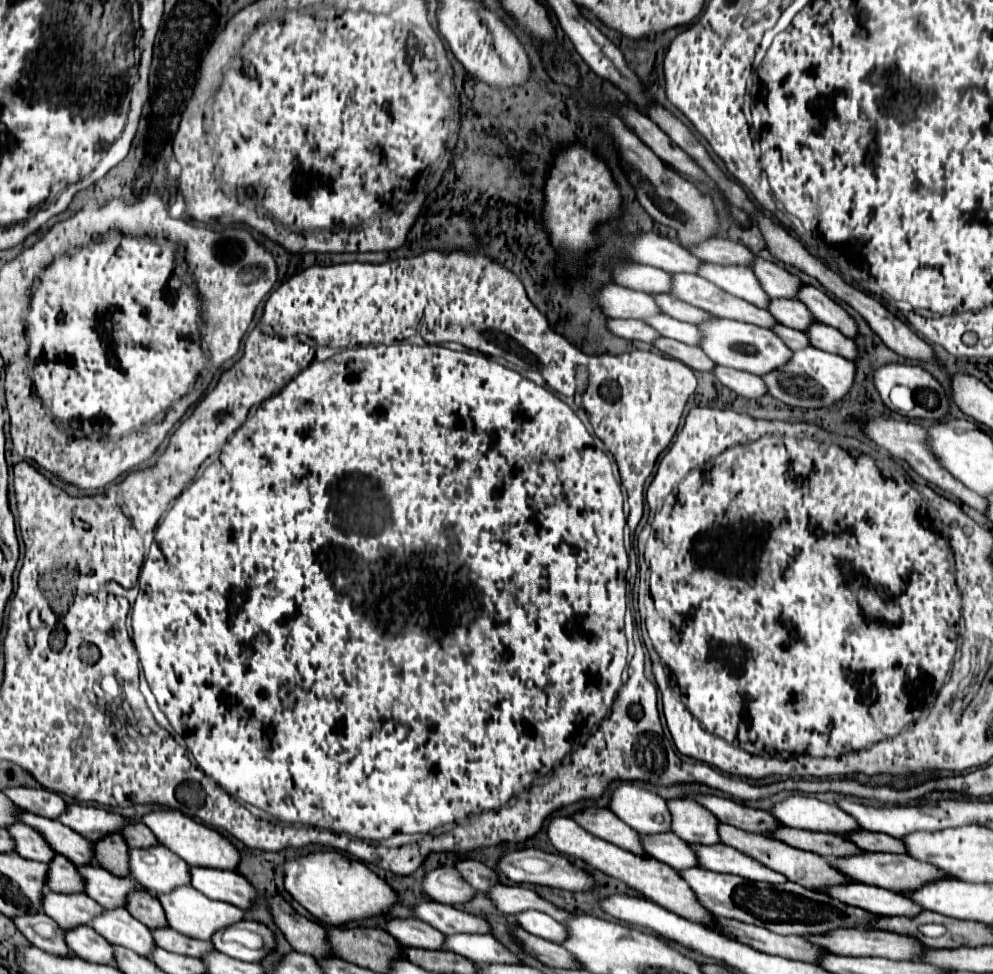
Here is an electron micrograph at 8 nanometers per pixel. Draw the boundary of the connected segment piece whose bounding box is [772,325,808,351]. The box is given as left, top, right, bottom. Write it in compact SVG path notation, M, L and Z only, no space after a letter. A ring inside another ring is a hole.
M774 325L774 327L772 327L772 333L776 333L792 351L802 349L802 347L808 345L808 339L804 337L802 331L794 331L794 329L788 329L788 327L784 327L784 325Z

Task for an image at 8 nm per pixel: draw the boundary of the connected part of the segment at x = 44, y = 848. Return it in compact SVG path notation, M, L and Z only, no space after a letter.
M8 825L6 831L14 839L14 851L24 859L48 863L56 855L34 829L28 829L28 825Z

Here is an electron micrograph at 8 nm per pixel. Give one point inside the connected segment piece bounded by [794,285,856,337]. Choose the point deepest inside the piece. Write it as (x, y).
(823, 309)

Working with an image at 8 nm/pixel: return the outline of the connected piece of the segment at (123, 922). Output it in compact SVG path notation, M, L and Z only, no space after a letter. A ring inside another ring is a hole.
M124 907L106 909L104 913L92 919L90 927L96 933L100 933L108 943L122 945L144 957L148 957L148 949L156 947L150 929L140 921L136 921Z

